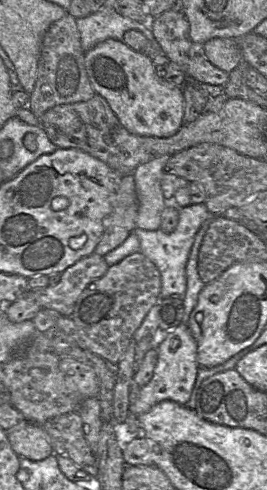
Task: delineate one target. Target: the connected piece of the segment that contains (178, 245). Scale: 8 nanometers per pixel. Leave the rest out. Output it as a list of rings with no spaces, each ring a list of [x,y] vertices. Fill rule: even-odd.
[[[205,203],[191,204],[179,208],[179,222],[172,233],[165,233],[161,229],[155,231],[136,228],[134,230],[140,241],[140,252],[155,264],[161,274],[161,297],[180,297],[183,299],[187,288],[186,264],[194,242],[194,238],[205,221],[212,215]]]

